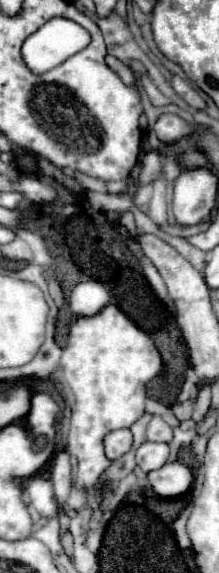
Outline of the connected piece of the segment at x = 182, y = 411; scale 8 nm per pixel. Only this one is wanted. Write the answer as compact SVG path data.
M188 399L188 401L184 401L184 403L178 403L178 405L174 405L174 407L172 407L174 415L176 415L180 421L190 419L192 409L194 409L194 401L192 401L192 399Z

